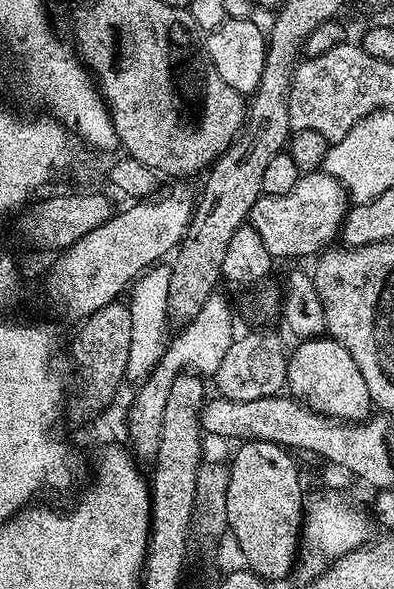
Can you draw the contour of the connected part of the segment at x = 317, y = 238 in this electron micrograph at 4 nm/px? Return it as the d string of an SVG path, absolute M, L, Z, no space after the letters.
M319 171L299 176L290 193L259 197L248 217L260 239L264 239L264 247L268 247L271 258L313 258L331 244L329 241L333 237L339 236L347 212L348 194L342 184L335 177Z

